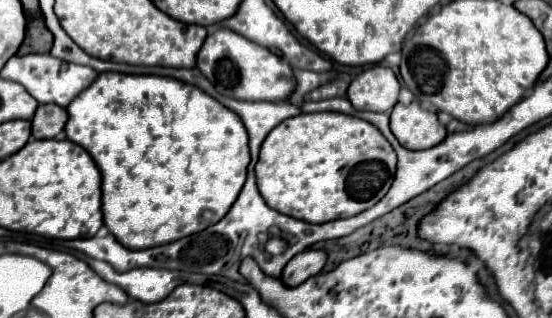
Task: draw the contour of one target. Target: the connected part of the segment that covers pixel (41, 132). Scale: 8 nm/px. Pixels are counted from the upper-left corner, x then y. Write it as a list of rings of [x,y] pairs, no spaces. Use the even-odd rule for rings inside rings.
[[[42,104],[38,106],[32,118],[32,138],[34,140],[56,138],[64,130],[66,122],[68,122],[66,108],[56,104]]]

